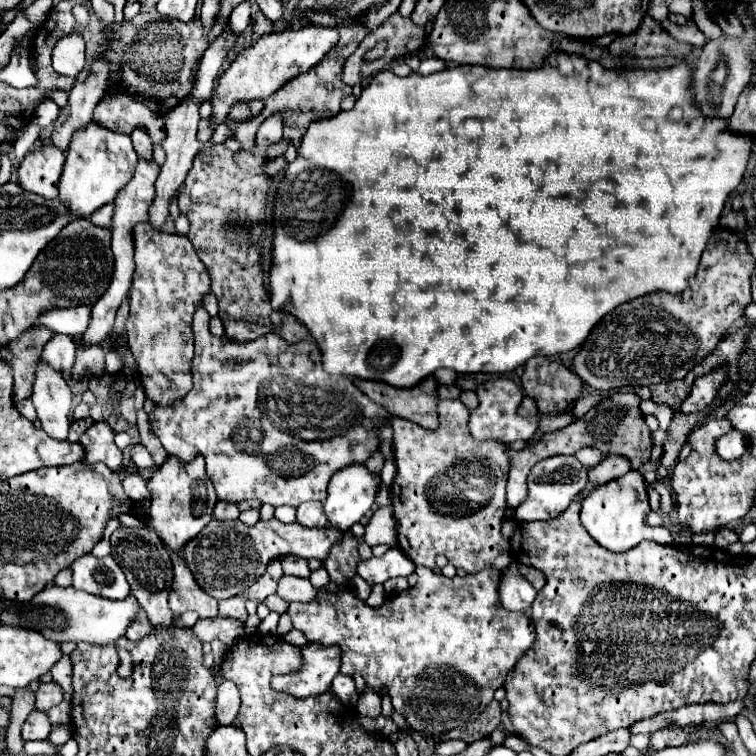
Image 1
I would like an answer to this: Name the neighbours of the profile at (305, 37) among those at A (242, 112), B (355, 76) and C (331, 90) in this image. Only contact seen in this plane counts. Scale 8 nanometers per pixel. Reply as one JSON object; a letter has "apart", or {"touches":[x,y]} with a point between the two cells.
{"A":{"touches":[242,101]},"B":"apart","C":{"touches":[309,69]}}

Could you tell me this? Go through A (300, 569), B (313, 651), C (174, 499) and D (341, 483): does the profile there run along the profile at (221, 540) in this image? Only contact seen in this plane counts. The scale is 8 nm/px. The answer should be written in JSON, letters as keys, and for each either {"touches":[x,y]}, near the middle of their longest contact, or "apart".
{"A":{"touches":[293,555]},"B":"apart","C":{"touches":[196,536]},"D":{"touches":[336,528]}}

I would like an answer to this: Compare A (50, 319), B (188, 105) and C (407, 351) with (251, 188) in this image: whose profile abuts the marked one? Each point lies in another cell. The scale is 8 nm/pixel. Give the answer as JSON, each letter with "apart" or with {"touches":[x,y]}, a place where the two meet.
{"A":"apart","B":{"touches":[188,171]},"C":{"touches":[289,313]}}

